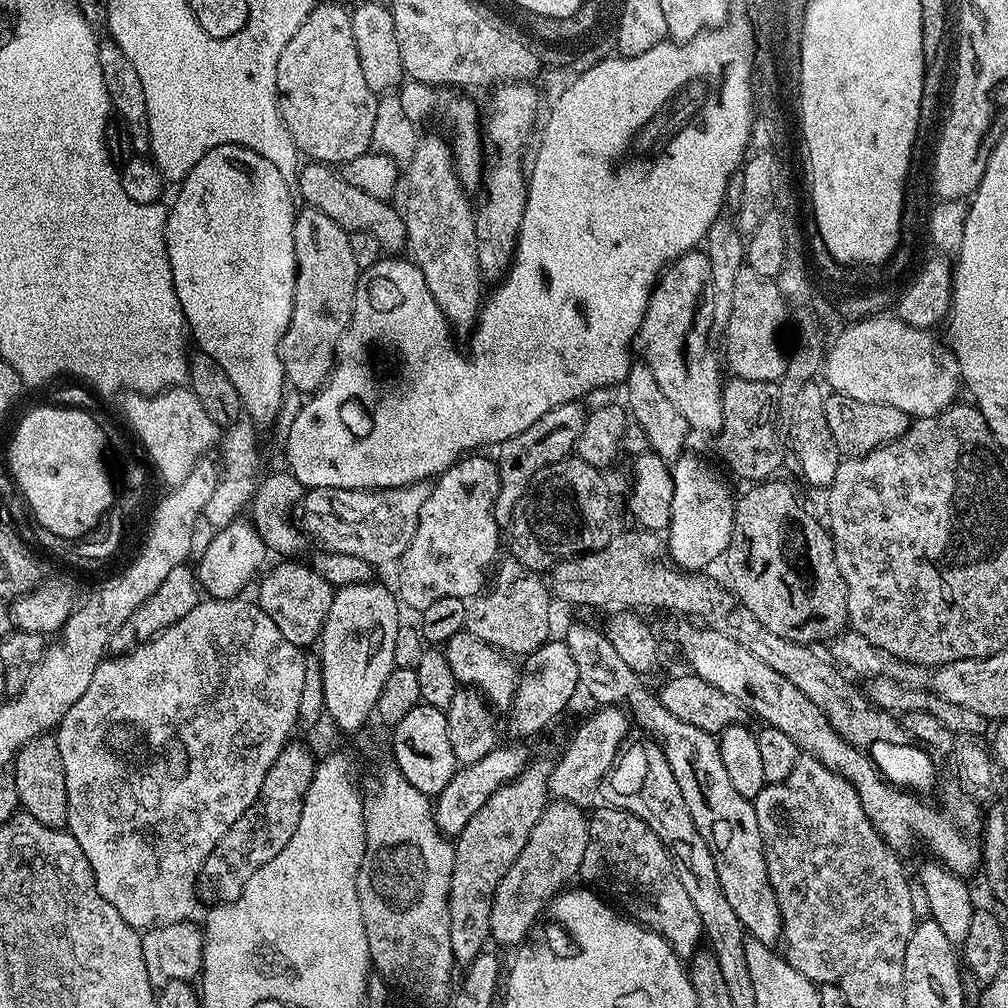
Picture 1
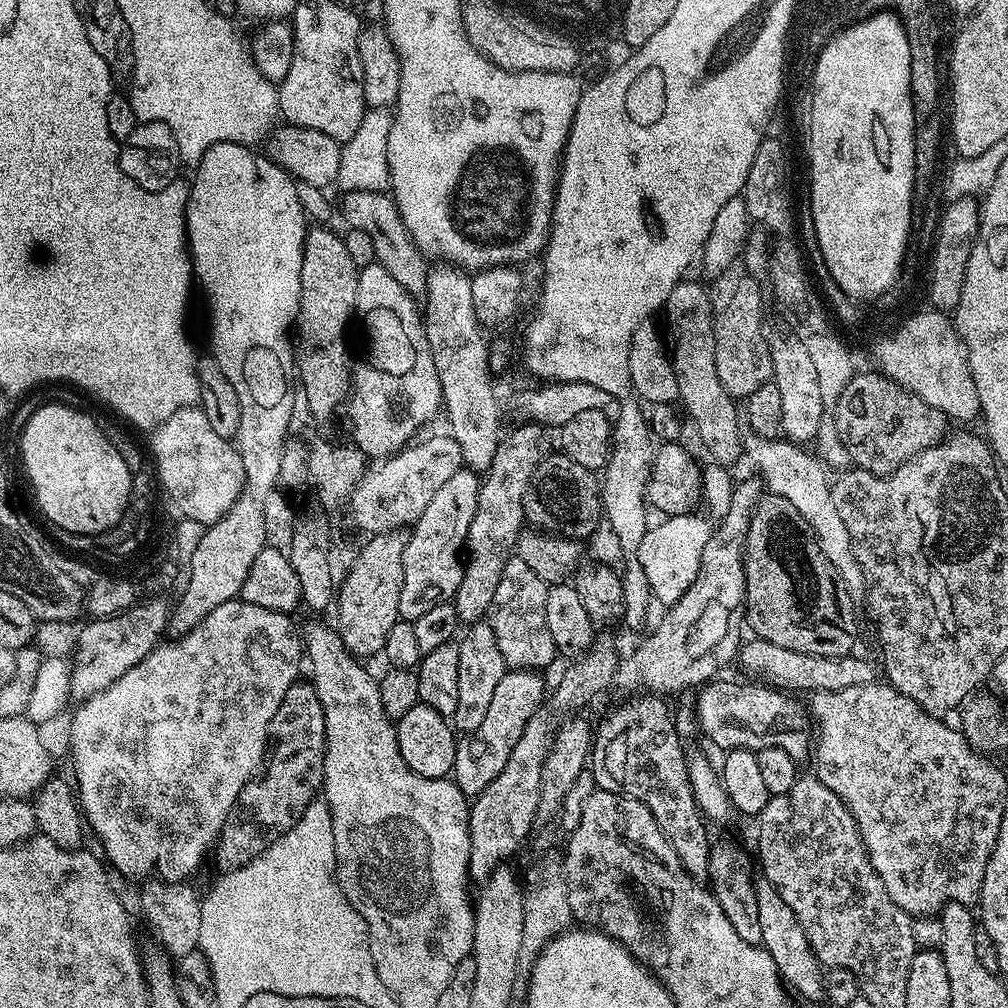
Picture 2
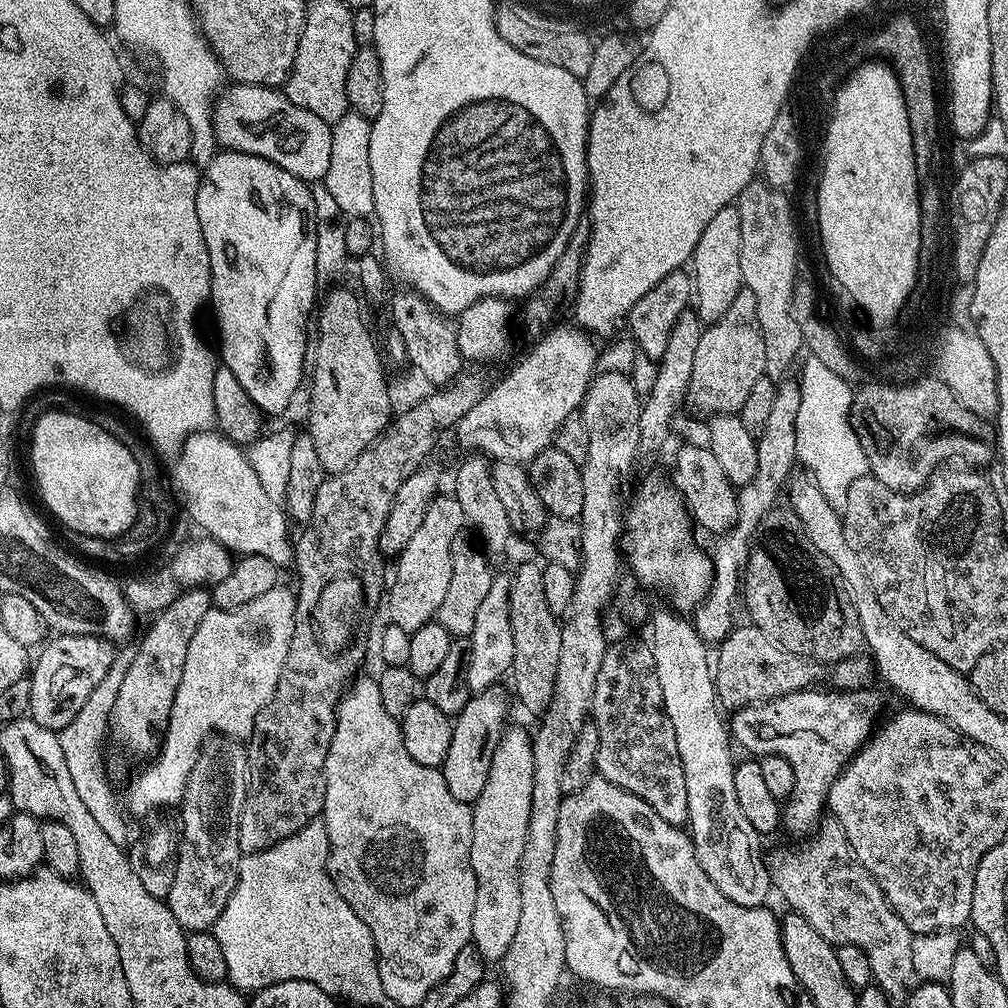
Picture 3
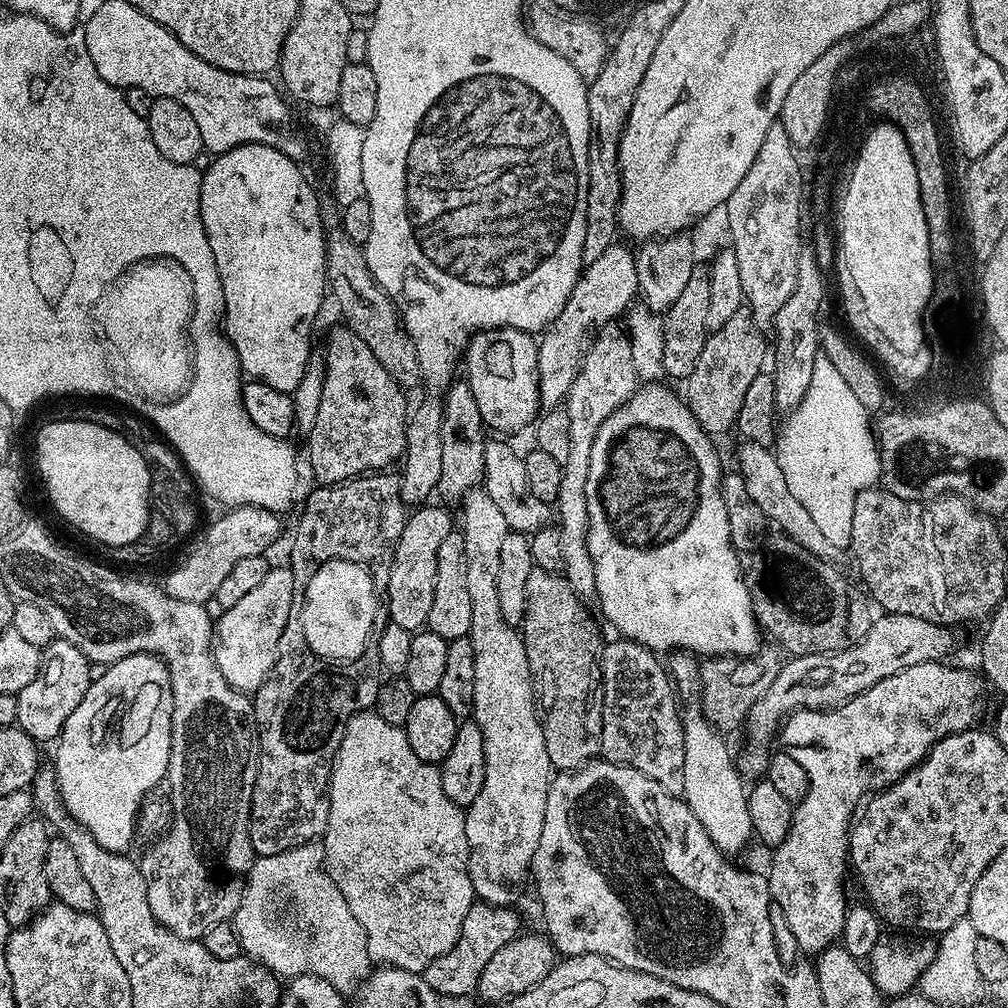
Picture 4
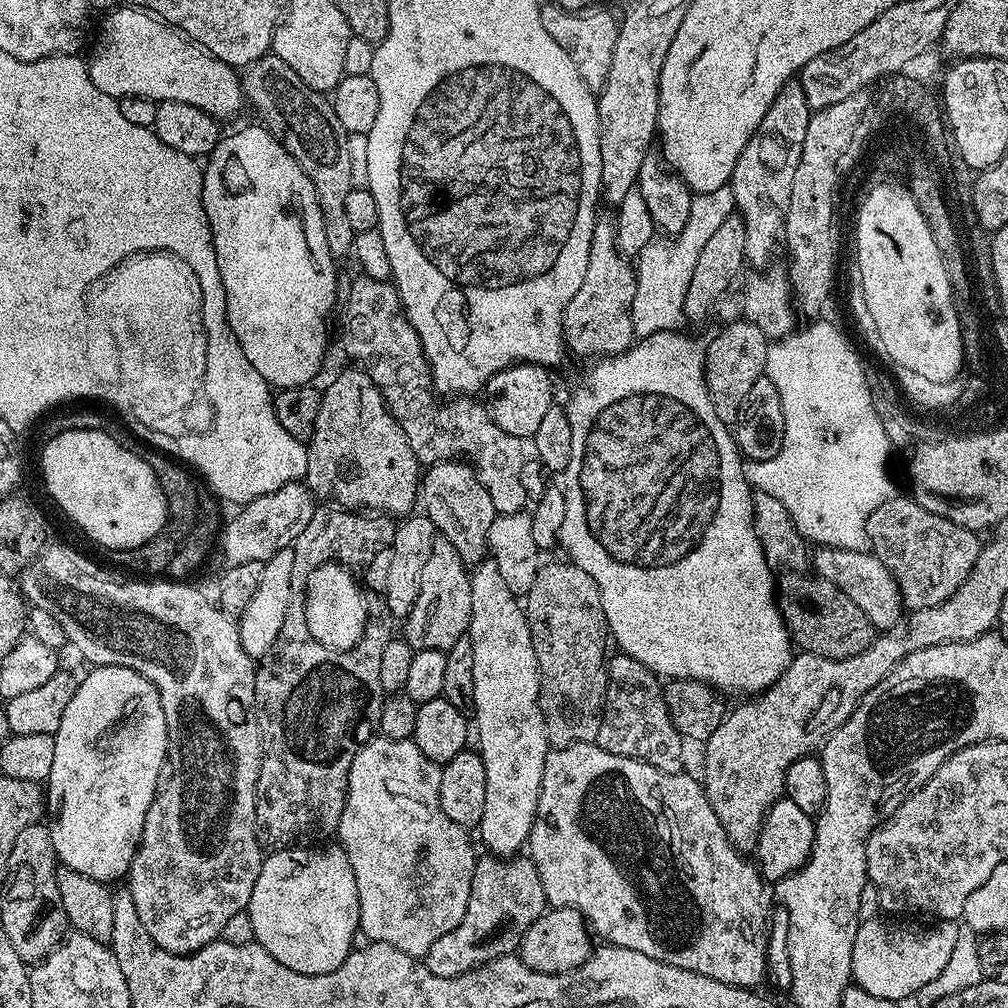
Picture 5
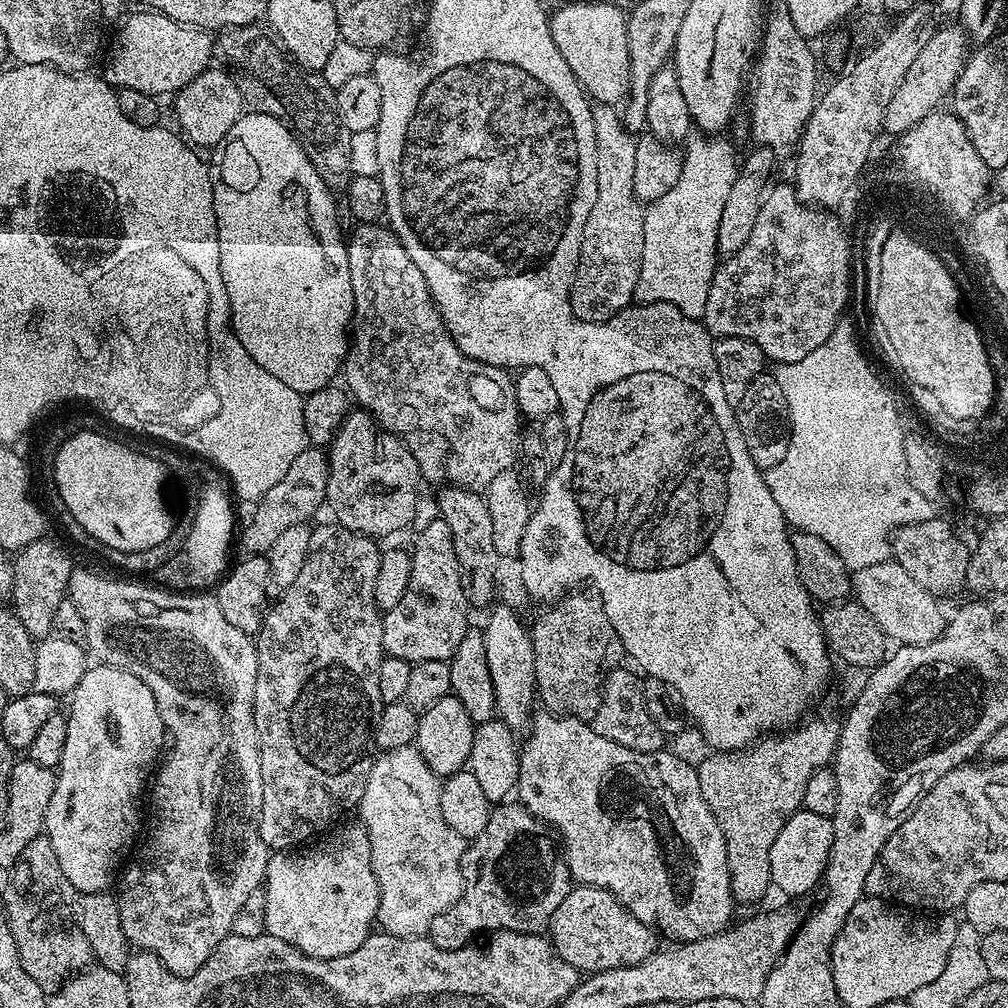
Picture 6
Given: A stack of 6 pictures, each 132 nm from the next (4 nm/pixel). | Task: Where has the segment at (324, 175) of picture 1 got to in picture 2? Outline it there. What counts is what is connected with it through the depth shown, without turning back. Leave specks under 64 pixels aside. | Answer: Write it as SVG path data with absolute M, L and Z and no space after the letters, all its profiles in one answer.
M350 192L343 197L344 200L344 216L348 219L346 222L348 228L354 230L363 230L368 237L374 241L374 254L376 255L376 263L382 266L382 270L386 270L386 274L390 274L390 278L394 278L394 282L398 282L398 286L402 286L402 290L406 290L413 298L424 298L428 294L428 273L430 271L429 261L426 259L420 248L410 234L406 230L406 226L402 222L402 216L398 214L398 208L391 195L383 192Z

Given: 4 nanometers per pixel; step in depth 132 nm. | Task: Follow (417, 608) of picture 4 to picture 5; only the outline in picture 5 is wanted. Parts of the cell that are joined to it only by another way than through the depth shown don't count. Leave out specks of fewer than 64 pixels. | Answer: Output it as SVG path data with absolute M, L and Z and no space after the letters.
M409 514L397 523L390 546L374 554L374 558L366 566L367 587L372 587L371 591L384 599L393 618L403 618L410 614L418 598L422 569L426 567L426 558L430 558L430 546L434 546L438 535L434 522L430 522L427 514L416 515Z

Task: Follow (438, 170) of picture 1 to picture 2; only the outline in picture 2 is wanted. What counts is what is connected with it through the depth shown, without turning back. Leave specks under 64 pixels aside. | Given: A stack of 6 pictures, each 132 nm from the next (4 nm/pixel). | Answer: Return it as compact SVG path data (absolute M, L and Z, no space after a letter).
M445 263L433 267L428 273L428 294L423 301L422 312L428 349L432 355L432 368L438 374L438 382L444 395L442 408L446 416L448 412L448 424L452 427L450 435L461 447L463 467L473 473L483 474L488 471L490 462L500 445L502 419L498 412L496 388L494 383L492 384L494 376L489 367L490 345L488 346L488 340L484 337L485 329L474 314L474 294L469 273Z

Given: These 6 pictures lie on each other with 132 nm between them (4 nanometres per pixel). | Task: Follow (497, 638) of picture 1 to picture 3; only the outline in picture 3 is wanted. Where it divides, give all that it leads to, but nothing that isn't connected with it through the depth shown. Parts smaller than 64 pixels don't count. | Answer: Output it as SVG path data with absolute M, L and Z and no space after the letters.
M520 564L511 573L510 630L514 630L514 662L510 681L516 687L516 696L524 704L537 710L543 709L552 698L554 678L558 670L558 646L561 621L550 610L542 590L541 565Z

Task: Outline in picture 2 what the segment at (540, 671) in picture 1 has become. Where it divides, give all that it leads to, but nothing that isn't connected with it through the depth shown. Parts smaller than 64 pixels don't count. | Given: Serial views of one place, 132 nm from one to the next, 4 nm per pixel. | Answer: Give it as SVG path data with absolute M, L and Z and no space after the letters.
M536 670L505 671L502 682L498 682L498 687L494 690L494 699L490 702L490 707L486 709L486 719L482 722L482 726L478 726L478 730L467 733L457 743L456 757L450 776L464 796L475 798L478 794L482 794L482 790L486 790L486 786L490 786L490 782L494 782L494 778L502 774L502 766L506 766L506 758L510 758L510 750L514 750L518 738L522 738L522 730L526 730L526 722L530 722L532 715L539 710L546 699L544 680L540 676L543 675Z

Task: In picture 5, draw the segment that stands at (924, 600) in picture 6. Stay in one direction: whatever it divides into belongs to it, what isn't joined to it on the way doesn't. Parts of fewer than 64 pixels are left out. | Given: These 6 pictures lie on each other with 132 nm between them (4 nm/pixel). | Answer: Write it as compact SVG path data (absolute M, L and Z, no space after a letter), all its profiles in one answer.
M820 546L811 553L810 564L815 575L826 578L826 582L834 582L834 586L838 586L838 590L842 590L842 594L846 594L846 598L850 598L854 606L866 614L866 618L870 618L873 629L892 630L901 623L906 605L898 582L894 574L890 574L890 570L886 570L886 566L882 566L882 562L871 551L855 552Z

